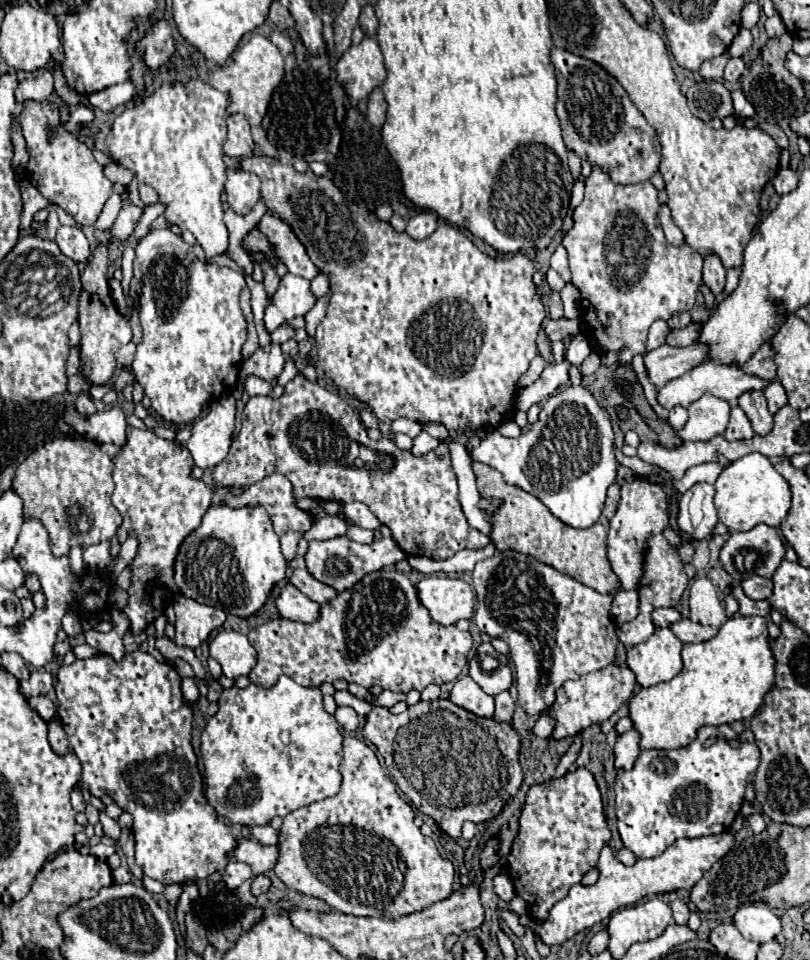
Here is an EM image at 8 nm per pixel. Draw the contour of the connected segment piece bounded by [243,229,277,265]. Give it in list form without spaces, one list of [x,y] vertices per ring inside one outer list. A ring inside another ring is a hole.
[[[253,229],[245,239],[243,239],[243,249],[245,251],[261,251],[267,255],[267,259],[275,265],[277,259],[273,257],[273,247],[267,243],[267,239],[263,237],[263,233],[259,233],[257,229]]]

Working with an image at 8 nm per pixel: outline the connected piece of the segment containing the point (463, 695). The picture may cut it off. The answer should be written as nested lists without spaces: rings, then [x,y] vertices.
[[[469,675],[455,681],[449,699],[479,717],[493,717],[493,697],[481,693],[481,687]]]

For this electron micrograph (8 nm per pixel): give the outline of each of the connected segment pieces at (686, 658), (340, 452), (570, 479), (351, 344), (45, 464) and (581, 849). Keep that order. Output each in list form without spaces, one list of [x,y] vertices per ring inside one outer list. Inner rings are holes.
[[[735,613],[713,639],[683,645],[683,671],[671,681],[641,689],[629,699],[629,717],[641,733],[641,749],[685,747],[703,725],[729,725],[753,717],[775,681],[767,623],[765,617]]]
[[[297,373],[295,379],[285,385],[285,393],[277,399],[249,399],[243,411],[243,427],[231,443],[229,455],[213,469],[211,477],[217,485],[249,487],[271,473],[285,475],[291,481],[297,499],[311,497],[317,501],[365,503],[375,513],[375,517],[391,529],[393,539],[407,555],[423,555],[443,561],[453,557],[461,549],[481,549],[489,543],[487,535],[467,525],[461,503],[457,499],[457,479],[445,443],[441,443],[427,455],[417,457],[411,451],[401,451],[391,437],[381,437],[379,441],[373,441],[367,437],[367,429],[359,419],[359,413],[351,405],[347,405],[337,393],[311,383],[303,373]]]
[[[575,335],[567,349],[567,359],[571,361],[571,383],[541,405],[539,421],[517,439],[491,431],[481,439],[479,447],[473,447],[471,451],[473,461],[481,461],[497,469],[507,483],[535,495],[557,519],[579,529],[591,527],[599,519],[605,491],[615,481],[617,471],[609,415],[595,395],[581,383],[579,365],[587,355],[591,355],[587,337]]]
[[[265,155],[241,159],[241,167],[245,167],[247,171],[255,173],[261,179],[261,199],[265,201],[267,213],[273,213],[273,217],[281,217],[281,221],[291,225],[293,233],[297,233],[299,241],[305,245],[313,265],[317,265],[317,269],[321,269],[331,281],[329,307],[327,307],[325,319],[317,327],[315,345],[317,345],[317,359],[323,365],[325,375],[331,377],[337,387],[347,389],[349,395],[355,395],[359,401],[367,403],[371,407],[371,411],[385,423],[393,423],[395,419],[405,417],[405,419],[413,419],[417,423],[441,423],[447,429],[455,429],[461,433],[467,427],[471,427],[471,429],[497,427],[497,425],[513,419],[513,413],[515,413],[513,399],[517,393],[515,385],[517,385],[519,377],[527,371],[531,359],[537,355],[535,339],[537,339],[537,335],[543,327],[543,319],[547,315],[545,307],[541,303],[541,295],[533,283],[533,273],[535,273],[533,261],[525,253],[515,253],[505,259],[491,259],[489,255],[479,251],[457,227],[453,227],[447,221],[443,221],[429,239],[415,241],[405,233],[395,233],[391,223],[377,219],[377,215],[373,211],[365,209],[363,205],[347,203],[345,197],[341,195],[341,191],[335,187],[335,183],[329,177],[317,177],[313,171],[299,173],[299,171],[295,171],[293,165],[285,165],[273,157],[265,157]],[[331,265],[343,269],[341,275],[335,275]]]
[[[57,437],[33,451],[19,467],[13,489],[23,499],[23,511],[41,519],[51,537],[55,557],[67,555],[73,545],[89,547],[109,541],[121,527],[121,515],[113,509],[113,461],[91,439]]]
[[[577,769],[573,773],[567,773],[561,779],[551,779],[543,785],[533,785],[527,791],[527,801],[519,819],[519,835],[513,841],[513,849],[507,855],[507,867],[511,881],[515,885],[515,893],[521,895],[529,905],[529,915],[535,919],[545,919],[549,909],[567,897],[569,889],[583,879],[583,875],[597,867],[599,853],[605,843],[609,843],[611,831],[607,829],[605,815],[603,815],[603,803],[599,787],[593,779],[593,775],[587,769]]]

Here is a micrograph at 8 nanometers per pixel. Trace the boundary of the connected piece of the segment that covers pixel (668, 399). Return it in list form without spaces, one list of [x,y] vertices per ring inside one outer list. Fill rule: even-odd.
[[[709,361],[709,363],[703,363],[699,367],[693,367],[689,373],[685,373],[683,377],[677,377],[673,381],[669,381],[665,387],[661,387],[657,391],[657,401],[661,407],[665,409],[673,409],[675,405],[681,405],[681,407],[689,407],[689,403],[697,401],[703,393],[713,393],[715,397],[721,397],[725,401],[733,401],[737,399],[741,393],[745,391],[753,391],[753,389],[763,389],[767,385],[767,381],[763,379],[757,379],[757,377],[751,377],[751,375],[745,375],[739,367],[735,365],[721,365],[719,361]]]

